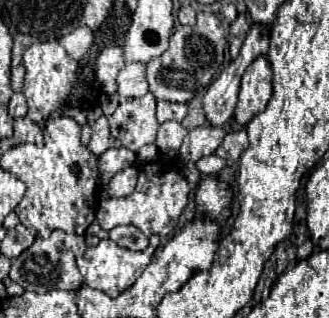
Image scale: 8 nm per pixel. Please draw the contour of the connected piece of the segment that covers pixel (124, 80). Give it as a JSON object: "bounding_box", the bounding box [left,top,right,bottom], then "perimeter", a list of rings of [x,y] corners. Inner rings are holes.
{"bounding_box":[118,64,148,98],"perimeter":[[[126,64],[118,78],[118,94],[126,96],[126,98],[136,98],[136,96],[144,96],[148,92],[148,82],[144,76],[144,64]]]}

